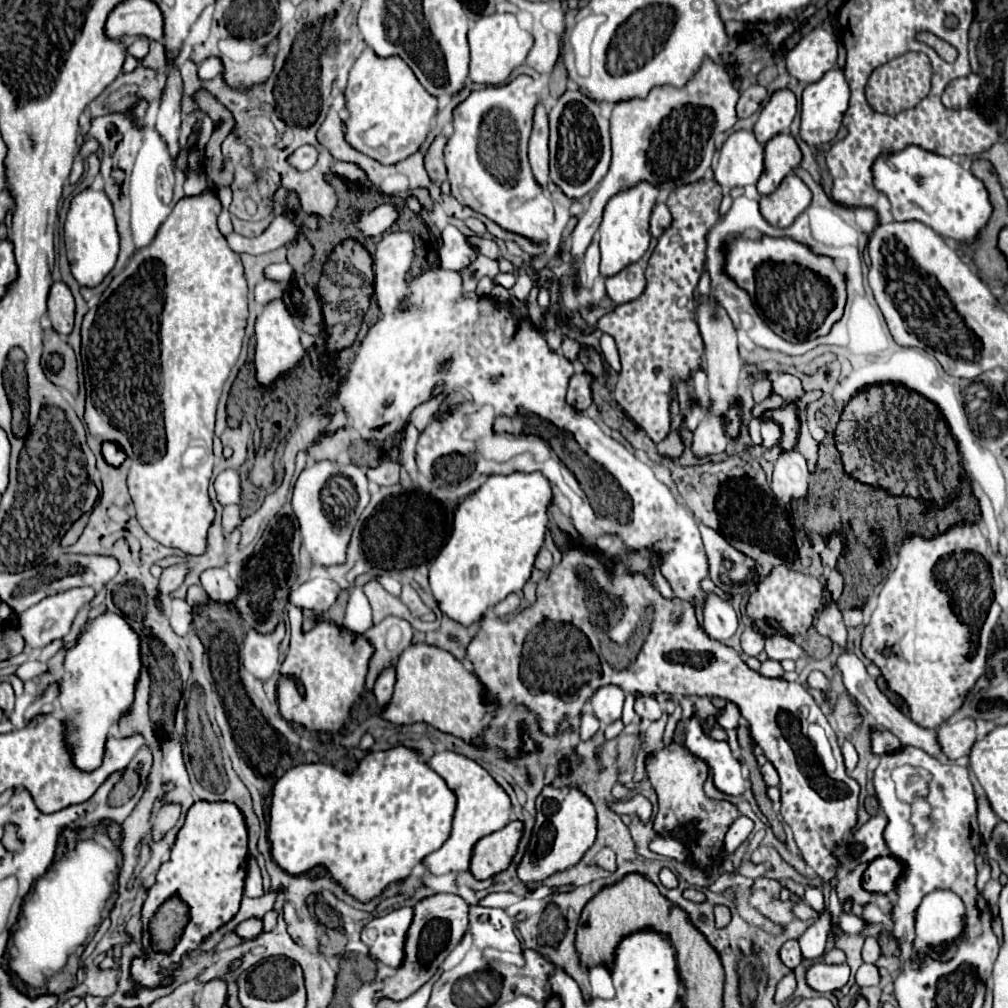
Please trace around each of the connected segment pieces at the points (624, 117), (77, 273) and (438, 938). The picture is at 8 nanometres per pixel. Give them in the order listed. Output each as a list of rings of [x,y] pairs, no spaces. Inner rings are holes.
[[[711,61],[703,63],[699,75],[687,83],[683,89],[675,87],[653,87],[647,99],[631,99],[627,103],[617,103],[611,115],[611,143],[613,159],[609,173],[599,183],[593,193],[591,205],[579,219],[571,237],[571,261],[569,275],[561,283],[575,283],[581,271],[581,257],[589,247],[593,233],[601,225],[601,217],[609,199],[621,191],[627,191],[643,181],[655,185],[657,189],[673,191],[681,185],[695,183],[703,179],[705,171],[711,167],[715,151],[715,135],[729,131],[737,123],[737,101],[739,93],[733,87],[733,79],[727,71]]]
[[[87,189],[71,201],[65,219],[65,249],[71,273],[83,287],[97,287],[113,271],[119,253],[119,235],[111,201],[103,191]]]
[[[437,893],[431,897],[421,899],[413,907],[413,923],[405,937],[405,957],[403,963],[397,967],[395,975],[383,979],[383,989],[375,993],[375,1001],[391,999],[391,1001],[403,1001],[409,995],[413,995],[421,985],[425,985],[433,977],[433,961],[441,957],[441,953],[451,951],[467,931],[467,913],[469,905],[455,893]]]

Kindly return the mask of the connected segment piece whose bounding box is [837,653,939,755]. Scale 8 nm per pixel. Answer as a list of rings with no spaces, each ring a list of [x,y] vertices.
[[[843,653],[839,659],[837,659],[837,669],[841,671],[843,675],[843,683],[845,683],[845,689],[857,699],[857,703],[869,713],[871,721],[877,725],[877,727],[883,727],[887,731],[891,731],[903,745],[913,745],[913,747],[919,747],[923,751],[927,751],[929,755],[937,755],[939,753],[939,743],[935,743],[935,731],[931,729],[925,729],[921,725],[917,725],[915,721],[911,721],[909,717],[905,717],[903,713],[897,711],[895,705],[891,705],[891,701],[879,691],[875,679],[869,677],[869,673],[865,671],[865,665],[853,655],[853,653]]]

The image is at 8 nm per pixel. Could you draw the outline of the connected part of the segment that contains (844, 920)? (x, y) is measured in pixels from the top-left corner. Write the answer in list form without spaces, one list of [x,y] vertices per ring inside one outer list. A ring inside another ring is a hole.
[[[841,913],[839,915],[839,921],[837,921],[837,927],[845,933],[857,933],[865,927],[863,919],[861,917],[855,917],[855,915],[847,915],[847,913]]]

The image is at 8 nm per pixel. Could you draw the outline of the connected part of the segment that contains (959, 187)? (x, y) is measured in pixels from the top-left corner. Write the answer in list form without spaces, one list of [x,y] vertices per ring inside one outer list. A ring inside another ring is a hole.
[[[907,147],[895,155],[879,157],[873,165],[875,187],[891,201],[895,221],[921,221],[941,237],[971,245],[991,219],[993,205],[985,185],[949,157],[929,153],[921,147]]]

